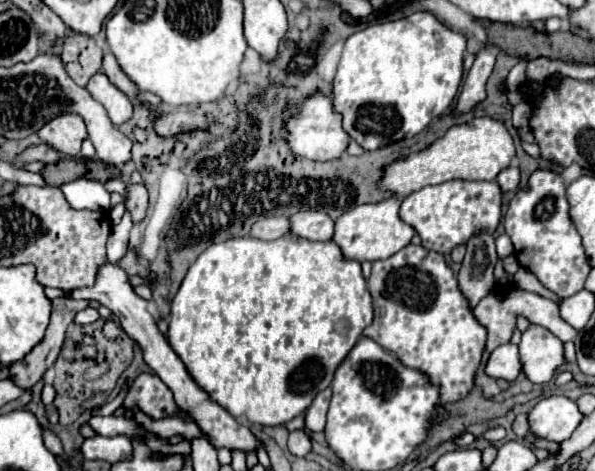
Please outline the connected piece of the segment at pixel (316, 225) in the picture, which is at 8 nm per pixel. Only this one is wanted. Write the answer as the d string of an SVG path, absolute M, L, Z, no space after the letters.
M299 211L289 217L291 233L309 241L329 241L333 237L335 221L321 211Z

